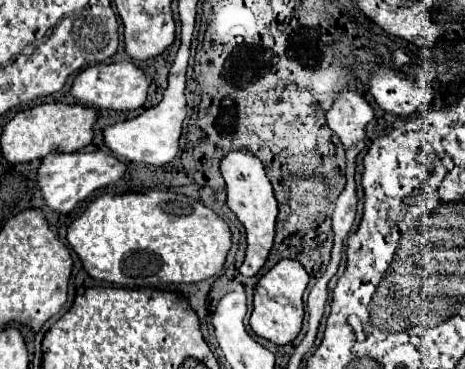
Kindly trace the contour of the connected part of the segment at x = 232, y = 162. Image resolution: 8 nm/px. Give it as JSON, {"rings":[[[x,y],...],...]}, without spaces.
{"rings":[[[247,148],[231,150],[229,154],[225,154],[221,158],[221,176],[227,186],[227,206],[239,218],[239,222],[245,226],[247,250],[245,250],[245,260],[243,260],[239,272],[249,278],[249,276],[255,276],[257,270],[265,264],[267,254],[273,246],[277,200],[273,196],[273,188],[271,188],[271,182],[265,174],[261,160]]]}

